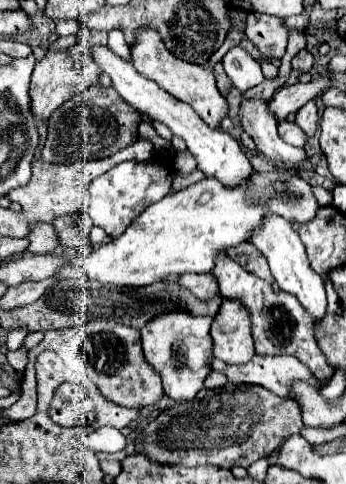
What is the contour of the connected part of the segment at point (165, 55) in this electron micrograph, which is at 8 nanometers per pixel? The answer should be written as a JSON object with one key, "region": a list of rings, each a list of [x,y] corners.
{"region":[[[139,28],[135,32],[135,42],[131,44],[131,62],[139,74],[157,82],[165,92],[179,98],[181,102],[187,102],[207,124],[211,124],[211,128],[217,128],[221,118],[227,114],[227,102],[215,86],[213,72],[203,68],[201,64],[191,64],[191,62],[175,58],[165,48],[165,44],[155,28]]]}

